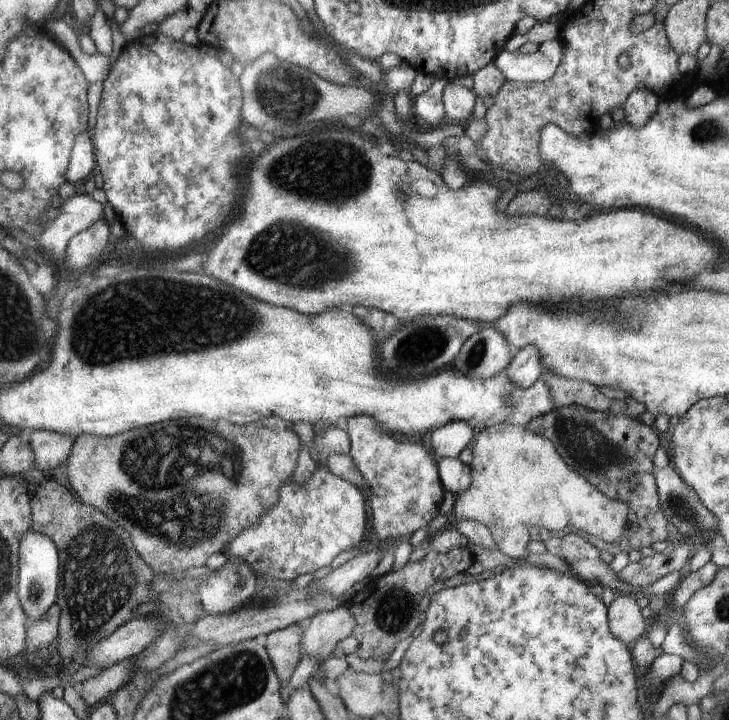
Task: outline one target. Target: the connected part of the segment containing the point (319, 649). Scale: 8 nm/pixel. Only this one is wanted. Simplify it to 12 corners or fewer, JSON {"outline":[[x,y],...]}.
{"outline":[[348,604],[303,623],[302,657],[321,664],[354,632]]}

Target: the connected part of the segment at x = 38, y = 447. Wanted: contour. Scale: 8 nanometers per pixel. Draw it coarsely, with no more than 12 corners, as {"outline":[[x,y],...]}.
{"outline":[[34,431],[27,444],[35,468],[44,470],[71,457],[71,437]]}

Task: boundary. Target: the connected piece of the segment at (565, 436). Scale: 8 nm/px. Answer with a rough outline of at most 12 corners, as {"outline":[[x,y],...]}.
{"outline":[[555,407],[524,428],[564,446],[581,475],[629,509],[616,552],[667,543],[640,418]]}

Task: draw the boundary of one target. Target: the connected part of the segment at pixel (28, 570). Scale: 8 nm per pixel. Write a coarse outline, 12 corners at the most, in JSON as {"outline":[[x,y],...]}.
{"outline":[[44,534],[19,541],[18,597],[28,620],[56,603],[59,555]]}

